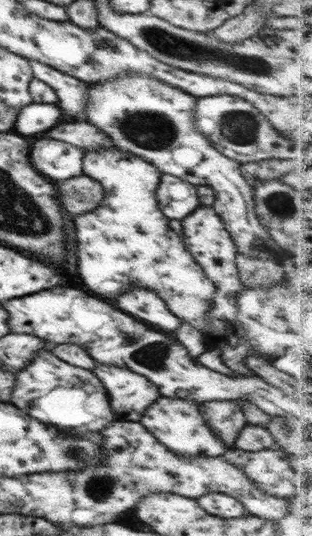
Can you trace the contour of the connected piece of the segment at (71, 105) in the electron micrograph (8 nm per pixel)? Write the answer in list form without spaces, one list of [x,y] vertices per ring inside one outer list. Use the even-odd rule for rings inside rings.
[[[29,60],[34,77],[45,84],[48,84],[57,95],[59,108],[64,112],[68,120],[80,119],[84,112],[84,106],[88,104],[88,83],[59,72],[42,62]],[[73,116],[73,118],[69,118]]]

